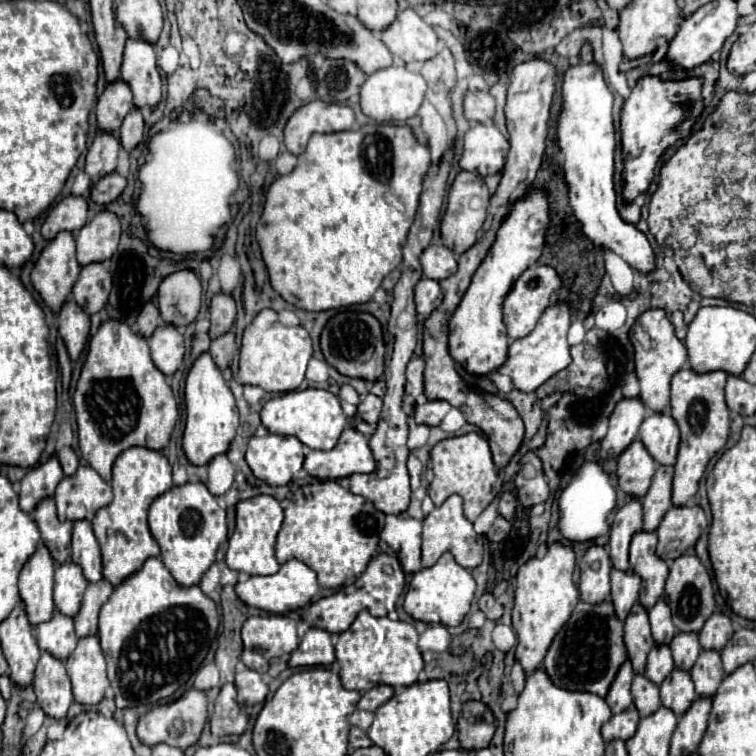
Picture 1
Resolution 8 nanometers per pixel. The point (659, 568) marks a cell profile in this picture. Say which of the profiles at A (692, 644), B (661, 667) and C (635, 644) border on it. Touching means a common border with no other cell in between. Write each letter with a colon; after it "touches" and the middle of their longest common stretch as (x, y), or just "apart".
A: apart
B: apart
C: touches (643, 605)

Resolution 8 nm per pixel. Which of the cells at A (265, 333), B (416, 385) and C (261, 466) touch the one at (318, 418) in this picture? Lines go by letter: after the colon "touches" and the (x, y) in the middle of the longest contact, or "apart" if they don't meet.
A: touches (282, 392)
B: apart
C: touches (290, 435)

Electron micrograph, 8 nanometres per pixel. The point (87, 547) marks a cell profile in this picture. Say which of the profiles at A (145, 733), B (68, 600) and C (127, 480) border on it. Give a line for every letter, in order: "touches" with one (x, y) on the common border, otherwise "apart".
A: apart
B: touches (81, 570)
C: touches (98, 547)

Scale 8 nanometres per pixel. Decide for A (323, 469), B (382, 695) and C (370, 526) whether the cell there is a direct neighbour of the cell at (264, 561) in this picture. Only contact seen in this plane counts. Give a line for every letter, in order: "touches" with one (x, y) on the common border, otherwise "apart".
A: apart
B: apart
C: touches (276, 535)

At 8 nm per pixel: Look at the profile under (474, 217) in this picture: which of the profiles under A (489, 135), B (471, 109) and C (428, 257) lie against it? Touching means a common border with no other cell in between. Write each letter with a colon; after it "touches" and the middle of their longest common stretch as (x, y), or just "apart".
A: touches (474, 173)
B: apart
C: touches (450, 250)

